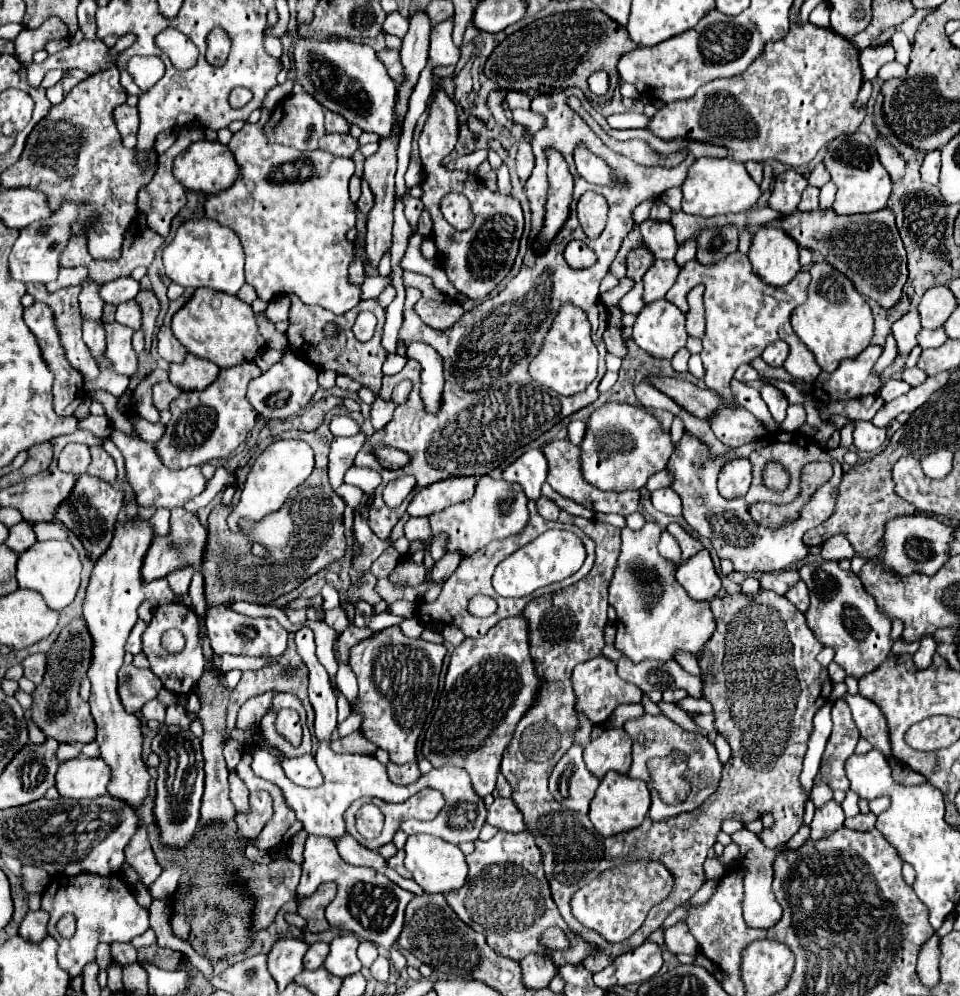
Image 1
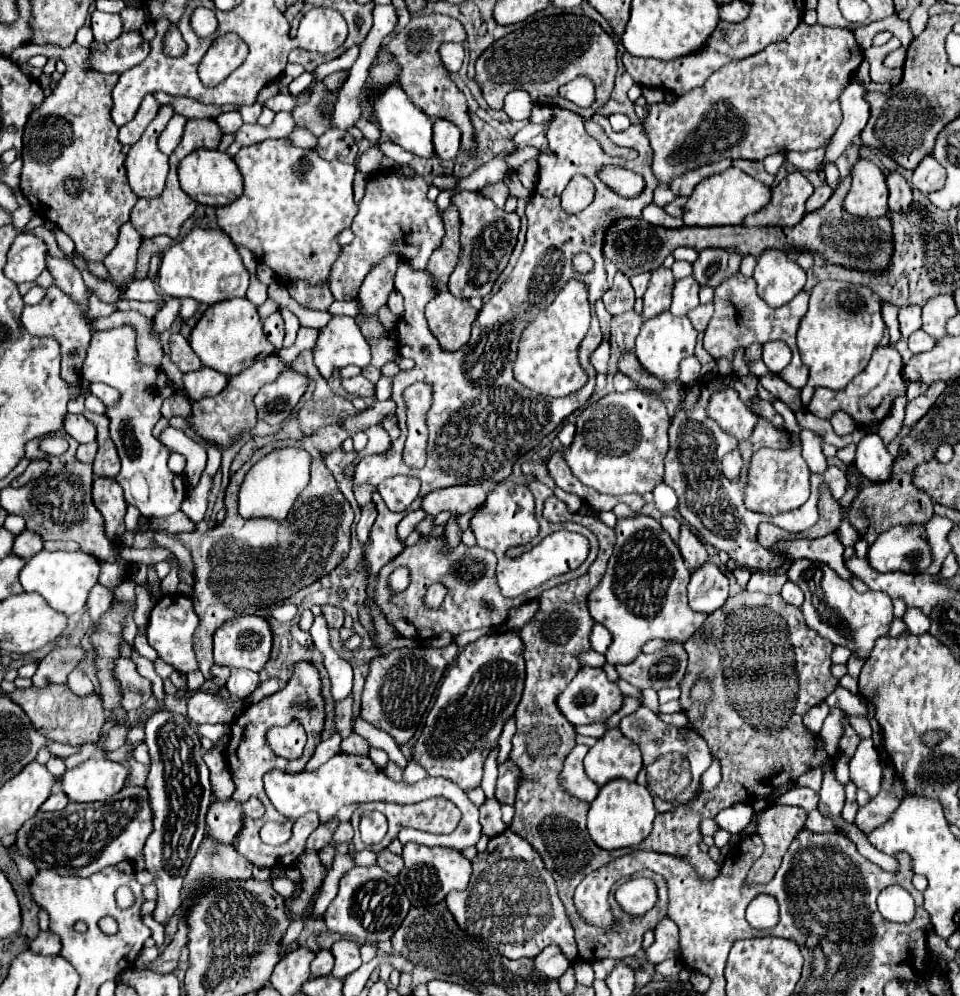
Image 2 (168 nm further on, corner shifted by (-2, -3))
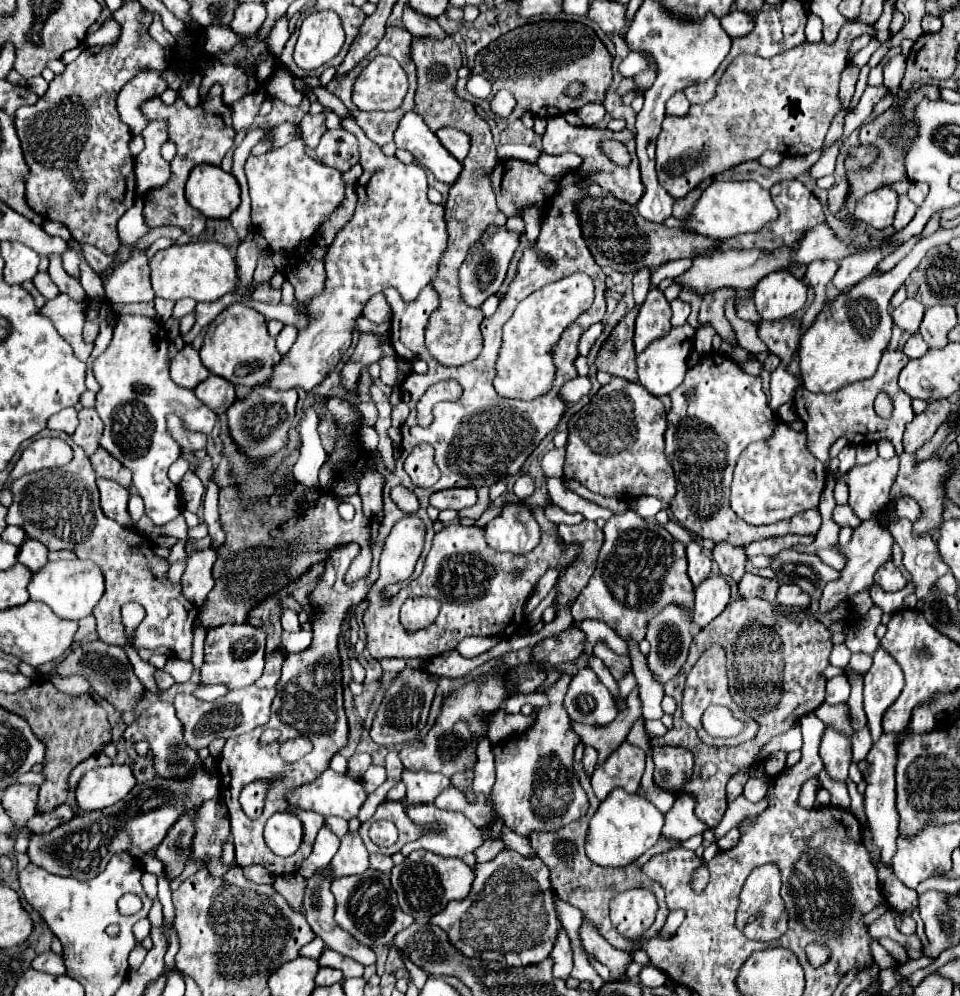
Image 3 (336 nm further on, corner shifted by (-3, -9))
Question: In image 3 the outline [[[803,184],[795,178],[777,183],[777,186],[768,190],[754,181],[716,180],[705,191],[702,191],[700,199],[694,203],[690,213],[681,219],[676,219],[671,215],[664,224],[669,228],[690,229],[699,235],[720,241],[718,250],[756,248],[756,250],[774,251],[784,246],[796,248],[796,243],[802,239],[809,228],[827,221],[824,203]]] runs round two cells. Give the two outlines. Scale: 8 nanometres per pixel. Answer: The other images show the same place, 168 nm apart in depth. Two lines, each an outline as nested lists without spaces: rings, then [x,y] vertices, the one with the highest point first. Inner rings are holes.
[[[796,178],[777,183],[777,186],[770,190],[772,201],[775,208],[778,209],[777,219],[766,223],[760,231],[736,235],[721,241],[718,250],[756,248],[756,250],[774,251],[784,246],[796,248],[796,243],[802,239],[809,228],[827,221],[824,203],[818,200],[814,192],[809,191],[808,187],[803,184]]]
[[[716,180],[702,191],[700,199],[694,203],[690,213],[681,219],[671,215],[664,224],[669,228],[690,229],[699,235],[721,242],[736,235],[760,231],[766,223],[776,220],[777,217],[778,209],[772,201],[770,190],[764,189],[759,183]]]

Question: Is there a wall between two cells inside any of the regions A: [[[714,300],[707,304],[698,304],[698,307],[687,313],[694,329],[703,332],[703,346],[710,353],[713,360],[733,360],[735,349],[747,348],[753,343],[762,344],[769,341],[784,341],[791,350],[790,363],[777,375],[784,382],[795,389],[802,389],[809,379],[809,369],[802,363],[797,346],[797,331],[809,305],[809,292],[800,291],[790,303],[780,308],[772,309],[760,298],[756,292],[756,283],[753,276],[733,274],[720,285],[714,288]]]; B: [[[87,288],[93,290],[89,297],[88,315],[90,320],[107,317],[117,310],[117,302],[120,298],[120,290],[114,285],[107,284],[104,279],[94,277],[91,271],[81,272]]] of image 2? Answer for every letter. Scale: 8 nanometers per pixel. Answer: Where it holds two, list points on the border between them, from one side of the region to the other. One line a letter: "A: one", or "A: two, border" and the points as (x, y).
A: two, border (713, 302), (714, 311), (704, 332)
B: two, border (93, 293), (105, 302), (116, 304)

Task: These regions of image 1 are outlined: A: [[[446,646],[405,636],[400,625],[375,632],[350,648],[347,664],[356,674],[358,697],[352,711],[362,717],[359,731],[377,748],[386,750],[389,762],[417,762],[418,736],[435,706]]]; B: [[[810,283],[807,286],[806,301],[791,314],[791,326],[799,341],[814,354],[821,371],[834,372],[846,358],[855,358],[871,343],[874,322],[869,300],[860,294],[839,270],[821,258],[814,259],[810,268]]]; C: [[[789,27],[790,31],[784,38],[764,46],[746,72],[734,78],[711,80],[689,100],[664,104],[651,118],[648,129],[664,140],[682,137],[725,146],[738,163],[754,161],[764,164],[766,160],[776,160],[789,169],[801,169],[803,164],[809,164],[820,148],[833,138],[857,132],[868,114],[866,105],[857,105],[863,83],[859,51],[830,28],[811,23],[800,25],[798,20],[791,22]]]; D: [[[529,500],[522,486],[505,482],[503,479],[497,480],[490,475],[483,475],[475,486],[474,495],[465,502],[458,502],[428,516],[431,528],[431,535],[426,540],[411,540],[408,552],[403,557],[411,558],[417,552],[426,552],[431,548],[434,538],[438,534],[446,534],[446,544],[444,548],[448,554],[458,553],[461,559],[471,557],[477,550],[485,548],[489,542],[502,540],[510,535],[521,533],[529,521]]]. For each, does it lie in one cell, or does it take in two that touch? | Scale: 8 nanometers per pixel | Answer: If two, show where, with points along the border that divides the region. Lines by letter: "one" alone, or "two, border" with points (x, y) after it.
A: one
B: one
C: one
D: one

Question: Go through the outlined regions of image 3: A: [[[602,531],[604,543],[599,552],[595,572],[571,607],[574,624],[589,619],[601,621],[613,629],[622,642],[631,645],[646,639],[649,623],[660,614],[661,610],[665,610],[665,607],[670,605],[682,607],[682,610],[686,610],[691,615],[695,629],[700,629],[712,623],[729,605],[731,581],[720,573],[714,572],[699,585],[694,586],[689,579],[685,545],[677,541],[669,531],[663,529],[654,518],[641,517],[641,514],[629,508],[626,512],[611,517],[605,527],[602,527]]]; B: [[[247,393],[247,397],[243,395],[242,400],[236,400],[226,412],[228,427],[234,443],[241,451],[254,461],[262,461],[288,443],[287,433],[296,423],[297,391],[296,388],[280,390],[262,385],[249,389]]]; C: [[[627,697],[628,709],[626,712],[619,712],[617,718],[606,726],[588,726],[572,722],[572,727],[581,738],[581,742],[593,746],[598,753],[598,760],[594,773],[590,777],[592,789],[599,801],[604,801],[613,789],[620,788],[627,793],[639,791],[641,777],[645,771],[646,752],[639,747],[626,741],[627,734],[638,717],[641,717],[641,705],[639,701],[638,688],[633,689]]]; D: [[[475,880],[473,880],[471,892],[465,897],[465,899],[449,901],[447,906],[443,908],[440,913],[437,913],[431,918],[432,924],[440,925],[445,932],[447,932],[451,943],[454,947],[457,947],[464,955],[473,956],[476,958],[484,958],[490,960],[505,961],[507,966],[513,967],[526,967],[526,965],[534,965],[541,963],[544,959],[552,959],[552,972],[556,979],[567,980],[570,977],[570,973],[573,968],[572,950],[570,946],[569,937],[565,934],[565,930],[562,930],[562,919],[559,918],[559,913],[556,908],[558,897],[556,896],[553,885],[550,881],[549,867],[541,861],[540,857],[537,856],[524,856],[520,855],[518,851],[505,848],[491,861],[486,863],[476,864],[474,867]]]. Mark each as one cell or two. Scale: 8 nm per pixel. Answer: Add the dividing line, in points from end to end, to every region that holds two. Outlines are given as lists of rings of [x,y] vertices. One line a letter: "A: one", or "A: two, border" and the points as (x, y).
A: two, border (694, 586), (693, 600), (691, 614)
B: one
C: two, border (625, 741), (623, 740), (597, 764)
D: two, border (561, 929), (549, 952), (550, 957)

